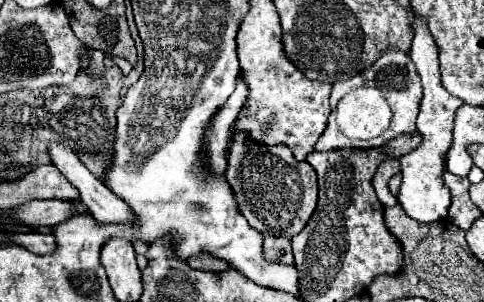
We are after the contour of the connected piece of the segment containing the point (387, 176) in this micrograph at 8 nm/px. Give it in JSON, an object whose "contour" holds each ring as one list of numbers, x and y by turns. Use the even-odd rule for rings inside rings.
{"contour":[[385,160,379,168,377,168,377,172,375,172,375,176,373,176,373,188,375,188,375,192,377,192,377,198,379,198,379,202,383,204,383,206,393,206,395,202,397,202,397,198,389,192,389,180,395,176,395,174,399,174,399,170,401,170,401,164,399,164,399,160]]}

